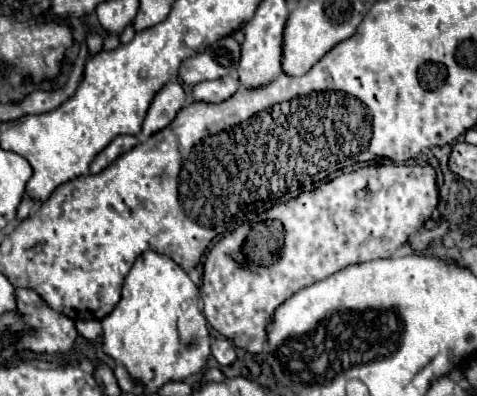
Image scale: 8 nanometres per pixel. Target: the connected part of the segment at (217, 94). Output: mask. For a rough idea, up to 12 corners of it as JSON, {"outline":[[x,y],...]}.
{"outline":[[238,78],[196,84],[194,100],[222,102],[240,88]]}

